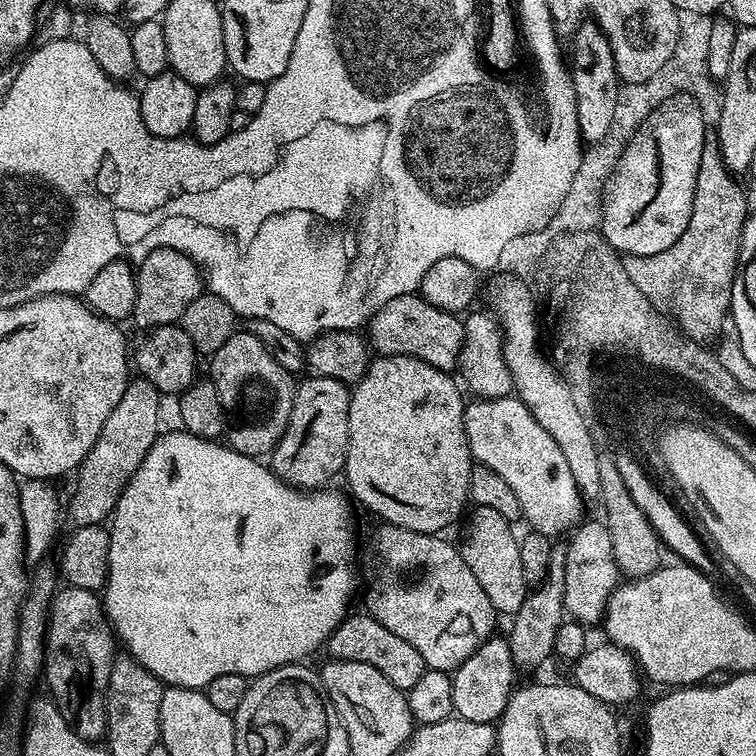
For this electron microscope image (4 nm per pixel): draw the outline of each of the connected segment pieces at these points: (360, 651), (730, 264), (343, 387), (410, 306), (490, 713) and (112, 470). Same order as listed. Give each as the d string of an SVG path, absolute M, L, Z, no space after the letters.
M352 614L343 620L328 639L326 652L329 652L327 655L333 660L366 662L366 666L374 666L374 670L382 670L382 674L390 678L390 682L394 682L394 686L401 690L412 688L414 682L418 682L418 678L422 678L426 670L422 654L418 654L418 650L414 650L410 642L398 638L398 634L386 630L382 622L367 614L361 616Z
M715 131L704 133L702 146L702 162L698 162L698 178L694 182L694 206L690 214L690 222L686 230L682 230L682 238L670 246L670 250L662 250L662 254L649 256L624 256L624 269L630 274L630 282L652 303L652 307L661 313L674 318L679 331L692 342L708 342L723 330L730 316L732 307L732 287L740 264L740 240L744 223L748 221L748 196L739 184L737 177L729 172L726 162L720 153L720 139Z
M309 375L309 380L300 380L296 385L296 393L294 394L294 406L290 410L290 422L286 426L286 430L282 434L282 438L276 444L276 449L270 454L270 467L276 473L276 477L285 480L291 484L293 488L303 488L305 490L320 490L331 482L335 476L339 477L344 471L344 463L346 462L346 454L348 453L348 435L350 434L350 398L352 397L349 385L338 382L334 378L326 378L325 376Z
M402 294L398 298L390 298L378 309L366 325L366 336L370 341L373 353L382 356L413 356L438 370L451 373L460 363L460 351L464 341L464 322L455 312L438 310L438 306L430 306L419 294Z
M492 636L485 640L484 644L452 674L455 713L466 721L487 724L499 721L514 691L516 667L513 655L510 654L507 639L498 637Z
M143 378L129 379L126 390L122 394L118 406L110 418L106 418L106 426L102 426L102 434L98 434L98 442L86 454L75 473L76 489L72 492L72 501L67 501L66 516L73 520L76 528L85 528L91 524L103 525L116 511L118 498L130 478L138 470L138 466L146 458L150 446L162 435L160 428L160 400L162 394Z

